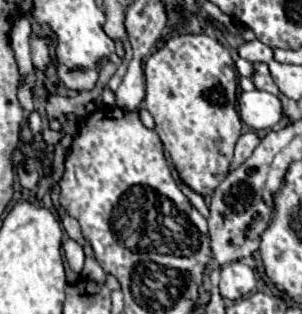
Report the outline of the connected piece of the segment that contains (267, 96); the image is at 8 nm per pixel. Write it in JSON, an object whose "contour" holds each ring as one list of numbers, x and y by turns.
{"contour":[[253,89,249,93,243,91,239,95,237,107,241,121,253,131,271,129,283,119,279,99,267,91,259,91,259,89]]}

